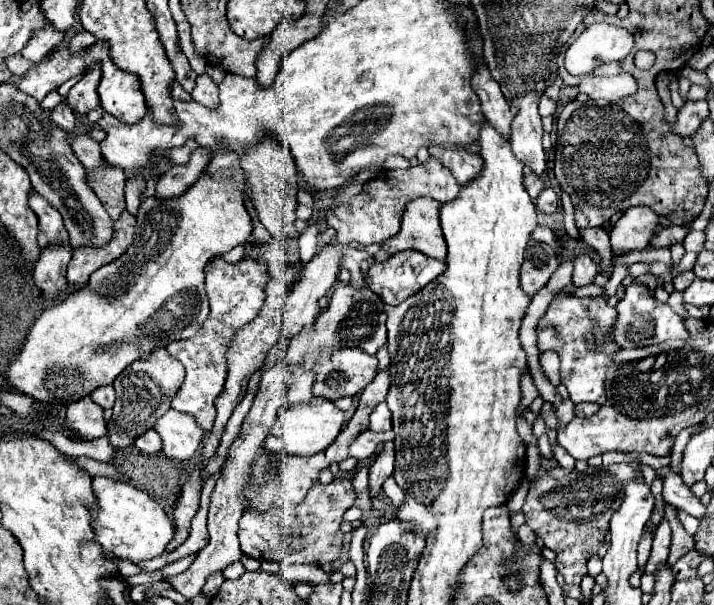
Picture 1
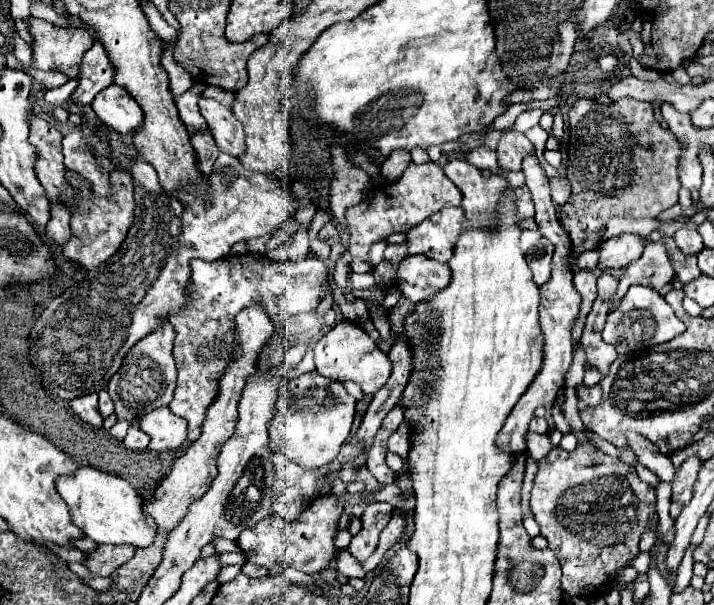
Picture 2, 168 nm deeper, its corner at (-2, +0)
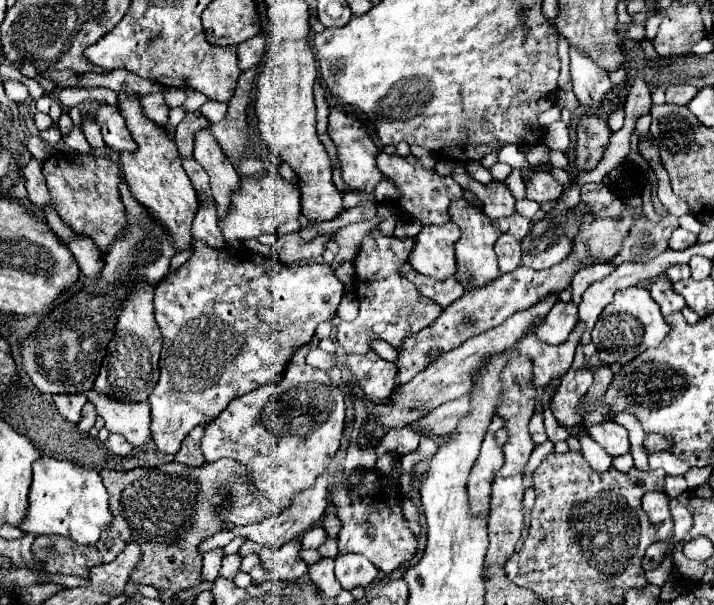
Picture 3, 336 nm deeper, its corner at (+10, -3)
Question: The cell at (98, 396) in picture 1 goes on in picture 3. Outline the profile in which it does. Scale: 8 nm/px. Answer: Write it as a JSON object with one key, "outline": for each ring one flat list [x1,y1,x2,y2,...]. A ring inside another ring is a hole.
{"outline":[[86,404,82,410,82,420,78,422,78,430,80,432,88,432,96,422,96,410,92,408,92,404]]}

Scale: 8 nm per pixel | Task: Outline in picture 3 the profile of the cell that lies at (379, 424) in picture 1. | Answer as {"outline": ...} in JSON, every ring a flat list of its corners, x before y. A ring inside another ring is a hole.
{"outline":[[410,426,392,428,384,434,382,442,378,444,378,454,384,454,388,450,396,450,400,454,410,454,410,452,416,452,418,442,420,442,420,434,412,432]]}

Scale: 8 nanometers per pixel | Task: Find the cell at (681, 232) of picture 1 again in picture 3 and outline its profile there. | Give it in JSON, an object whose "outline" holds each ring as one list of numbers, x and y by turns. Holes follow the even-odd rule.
{"outline":[[676,228,672,232,672,236,670,236,670,248,672,250,686,250,686,248,694,246,696,240,698,240,696,234,692,234,692,232,684,230,684,228]]}

